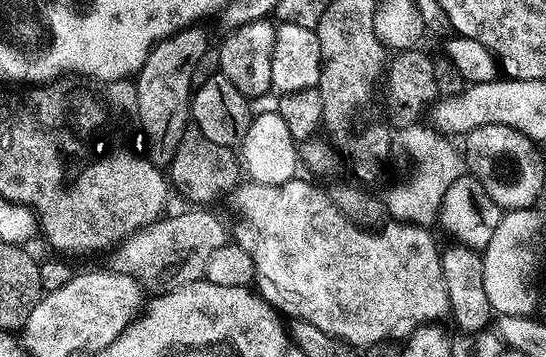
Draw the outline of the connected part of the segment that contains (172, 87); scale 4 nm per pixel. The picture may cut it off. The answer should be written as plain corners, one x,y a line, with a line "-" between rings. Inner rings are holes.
203,26
185,27
171,35
169,39
164,39
156,44
146,57
144,67
134,79
136,85
136,119
138,120
138,127
144,130
144,143
148,146
146,158
153,167
159,169
167,168
171,164
174,153
178,149
178,141
182,141
182,133
190,123
190,100
194,94
194,88
191,85
193,64
210,47
208,35
200,27

